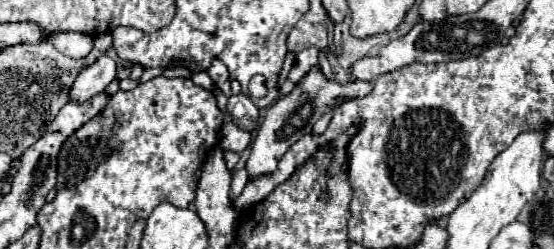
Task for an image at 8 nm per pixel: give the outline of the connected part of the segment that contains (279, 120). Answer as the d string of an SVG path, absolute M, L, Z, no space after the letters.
M311 68L297 84L295 88L287 94L281 96L275 104L271 104L265 112L265 120L259 126L259 132L255 136L255 142L251 146L251 156L247 160L247 172L249 178L255 178L259 174L267 174L273 172L277 168L277 162L281 160L281 156L287 152L287 148L291 144L295 144L307 130L313 128L313 124L325 114L331 112L337 102L341 98L363 98L373 90L373 82L363 82L363 80L355 80L355 82L335 82L325 78L325 74L321 72L321 68Z

